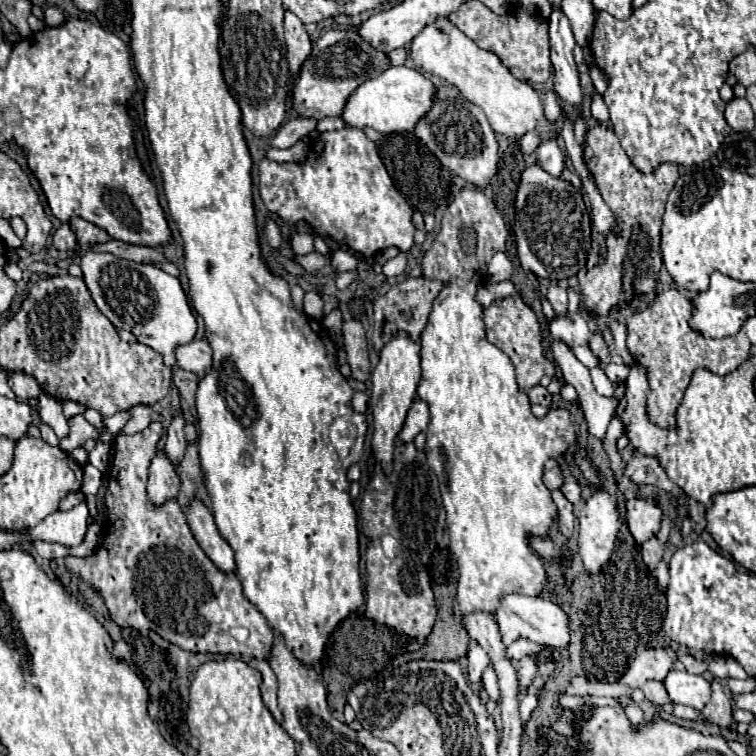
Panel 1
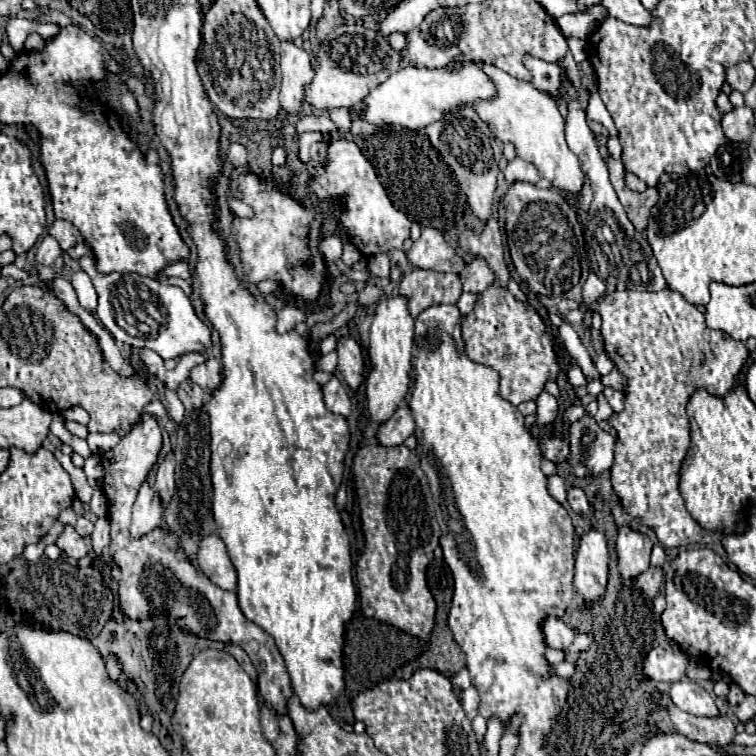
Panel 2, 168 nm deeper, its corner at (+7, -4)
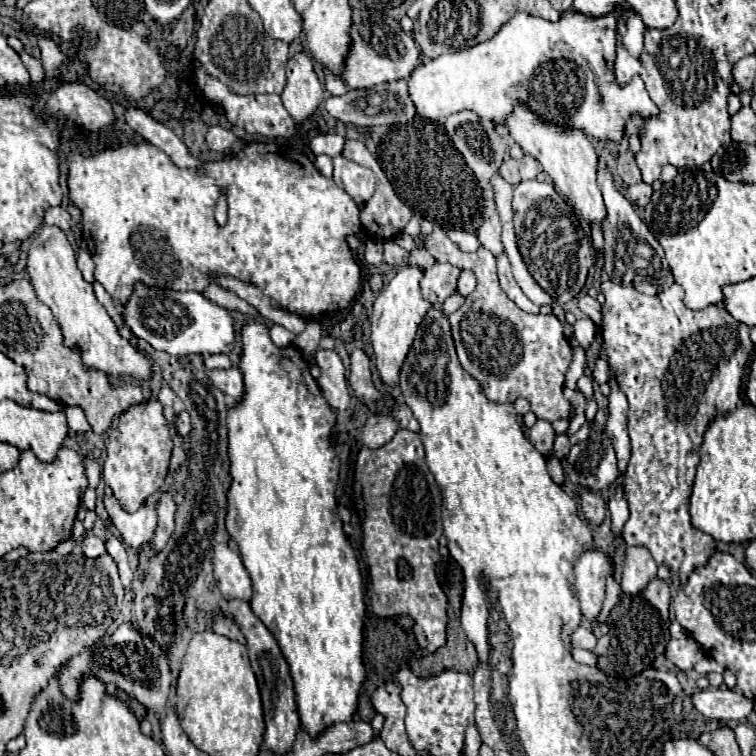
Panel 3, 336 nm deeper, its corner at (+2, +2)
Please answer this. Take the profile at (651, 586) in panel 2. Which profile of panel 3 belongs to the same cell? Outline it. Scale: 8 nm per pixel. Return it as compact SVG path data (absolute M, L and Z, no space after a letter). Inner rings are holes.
M652 578L644 590L644 598L658 608L664 620L668 620L668 606L670 606L670 586L660 578Z

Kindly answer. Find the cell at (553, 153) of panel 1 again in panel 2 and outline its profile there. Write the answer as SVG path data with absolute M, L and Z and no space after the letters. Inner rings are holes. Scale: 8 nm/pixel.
M515 158L513 162L507 164L505 168L505 180L507 182L529 182L529 184L537 184L541 180L537 168L521 158Z

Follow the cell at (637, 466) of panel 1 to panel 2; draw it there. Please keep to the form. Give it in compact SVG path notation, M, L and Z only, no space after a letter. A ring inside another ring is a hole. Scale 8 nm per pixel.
M663 288L661 292L633 292L633 290L625 290L625 292L611 292L611 294L605 294L599 298L599 314L603 318L603 324L601 324L601 336L603 336L603 344L605 344L605 352L607 356L613 360L613 364L617 366L617 370L625 376L625 408L623 412L619 414L613 414L609 418L609 424L613 426L613 430L617 432L617 446L615 446L615 464L611 468L611 482L613 482L613 490L615 494L621 498L621 504L623 504L623 510L637 518L641 524L649 526L659 542L663 544L663 548L687 548L687 546L693 546L701 540L701 526L691 518L691 514L687 512L685 508L685 502L683 502L683 496L679 492L679 470L681 470L681 464L683 464L683 458L689 450L689 418L687 418L687 400L691 398L693 392L697 390L707 390L709 394L717 396L717 398L725 398L733 386L735 386L735 380L737 380L737 374L741 372L743 364L747 362L749 358L749 352L745 354L743 346L739 342L727 342L725 344L725 334L721 330L711 330L707 324L705 324L705 314L689 304L679 292L671 290L671 288Z

